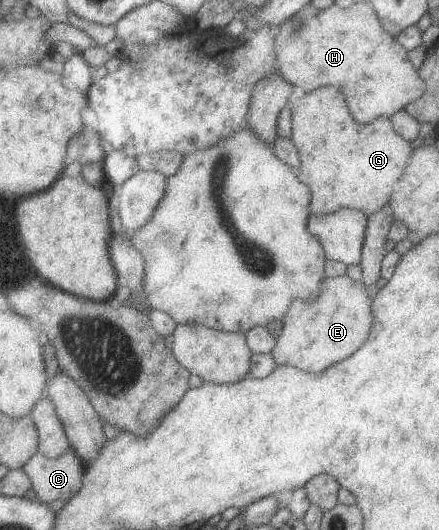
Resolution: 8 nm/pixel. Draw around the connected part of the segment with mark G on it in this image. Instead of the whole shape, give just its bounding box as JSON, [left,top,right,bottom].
[291,86,412,216]

